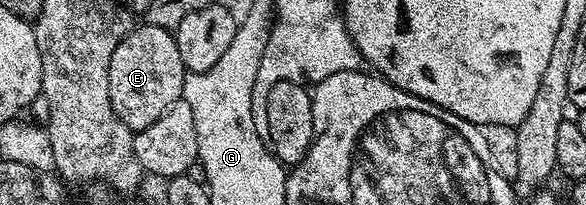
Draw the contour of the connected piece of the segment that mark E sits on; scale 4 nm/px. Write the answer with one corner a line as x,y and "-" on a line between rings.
138,25
111,52
109,95
113,114
134,132
155,124
171,104
182,101
186,73
176,37
163,28

